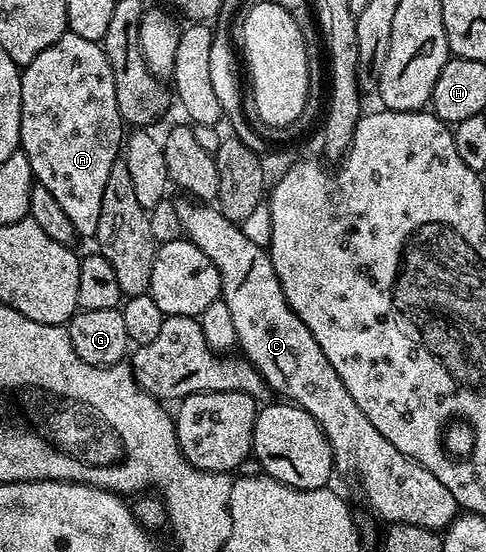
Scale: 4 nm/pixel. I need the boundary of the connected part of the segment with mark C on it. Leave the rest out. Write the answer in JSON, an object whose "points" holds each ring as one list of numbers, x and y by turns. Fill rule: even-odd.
{"points":[[186,196,179,199,174,206,174,214,182,225,181,233,189,242,196,244,196,248,200,248,200,252,204,252,204,256,208,256,208,260,212,260,212,264,218,269,222,285,220,298,228,304,228,312,232,316,232,325,236,327,238,337,236,346,246,361,258,369,273,393,275,390,287,403,299,406,301,410,308,412,308,416,317,420,318,427,323,430,330,442,335,471,339,475,355,474,358,477,358,486,362,489,367,504,386,521,386,524,416,524,420,528,428,528,435,532,445,531,460,513,456,496,452,496,452,492,444,488,444,484,440,484,440,480,436,480,436,476,432,476,428,468,416,464,416,460,404,456,400,448,388,444,388,440,384,440,384,436,376,432,372,420,368,420,368,416,360,412,356,400,352,400,348,388,344,388,336,368,332,368,328,356,324,356,320,344,316,344,316,336,312,336,304,320,300,320,300,316,292,312,280,288,276,270,272,268,269,253,263,247,252,244,252,240,244,236,241,225,225,218,217,205,195,204]]}

